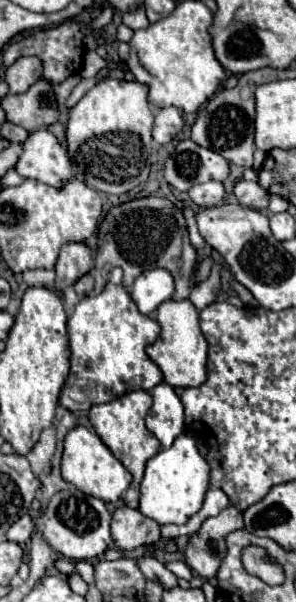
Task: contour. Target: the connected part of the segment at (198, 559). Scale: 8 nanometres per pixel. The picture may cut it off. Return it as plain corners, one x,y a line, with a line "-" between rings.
227,507
217,517
203,521
201,529
191,535
185,549
185,563
193,573
203,579
213,579
217,575
219,565
227,555
225,537
235,529
243,529
241,511
235,507

